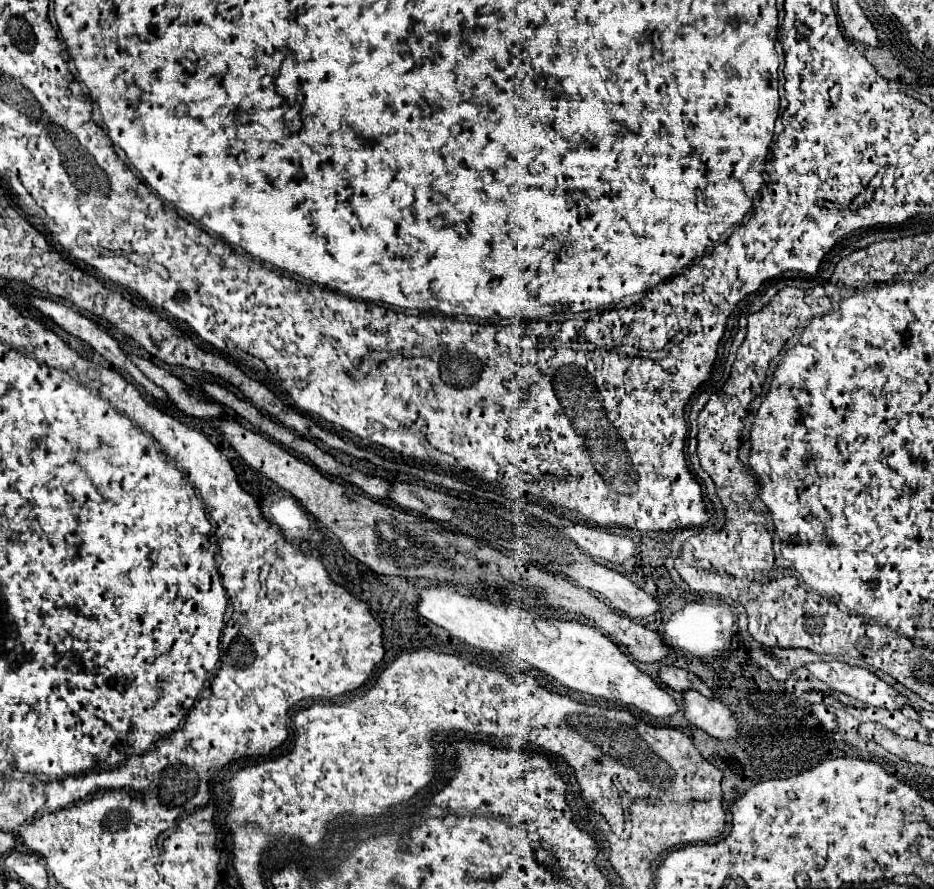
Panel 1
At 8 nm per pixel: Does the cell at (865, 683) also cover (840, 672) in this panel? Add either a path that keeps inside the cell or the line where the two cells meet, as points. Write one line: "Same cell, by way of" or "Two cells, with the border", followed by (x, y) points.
Same cell, by way of (854, 672)

